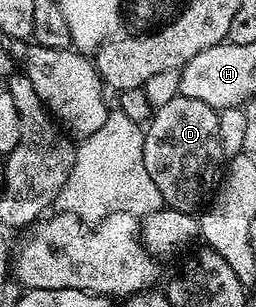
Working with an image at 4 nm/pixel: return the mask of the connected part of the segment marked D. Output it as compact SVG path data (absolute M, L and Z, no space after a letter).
M182 94L167 100L167 104L156 107L145 130L143 164L147 164L147 172L151 180L155 180L155 188L159 188L159 196L163 196L166 207L196 215L202 209L206 199L213 194L223 170L218 111L203 104L203 100L191 100Z

